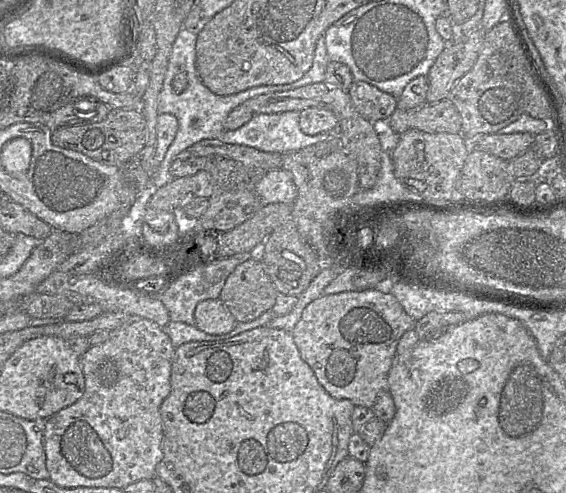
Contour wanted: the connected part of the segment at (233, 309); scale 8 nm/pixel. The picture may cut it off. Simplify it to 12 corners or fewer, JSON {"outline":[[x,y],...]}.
{"outline":[[262,261],[228,276],[219,299],[238,323],[270,311],[277,294]]}

